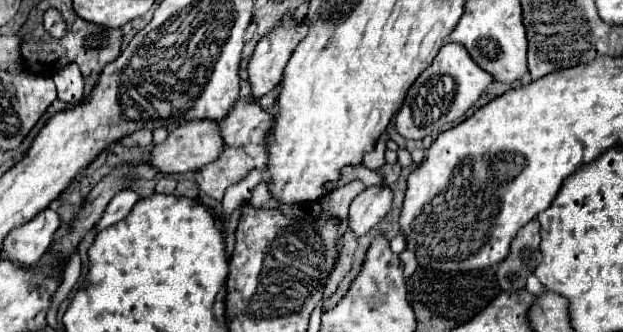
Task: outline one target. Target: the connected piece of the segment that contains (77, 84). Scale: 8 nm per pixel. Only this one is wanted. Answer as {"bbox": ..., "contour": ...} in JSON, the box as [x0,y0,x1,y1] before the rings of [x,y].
{"bbox":[54,64,84,104],"contour":[[[70,64],[54,74],[54,82],[58,88],[58,100],[66,104],[78,104],[84,98],[84,80],[80,68]]]}

